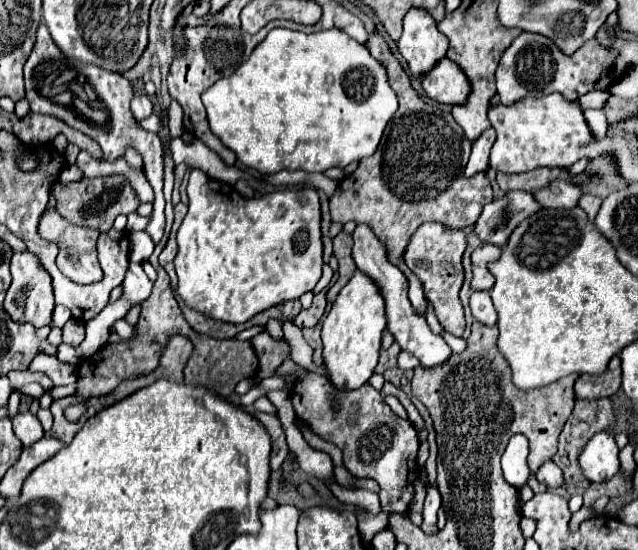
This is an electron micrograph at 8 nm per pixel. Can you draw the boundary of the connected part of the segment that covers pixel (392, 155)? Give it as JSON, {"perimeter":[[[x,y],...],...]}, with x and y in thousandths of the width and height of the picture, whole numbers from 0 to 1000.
{"perimeter":[[[591,58],[578,76],[578,95],[588,109],[600,113],[610,156],[625,178],[625,200],[610,218],[591,276],[569,287],[563,305],[531,331],[525,353],[519,356],[519,396],[534,407],[547,400],[575,407],[594,433],[600,433],[610,476],[632,491],[641,509],[644,553],[654,571],[663,571],[669,553],[663,516],[632,476],[632,458],[644,425],[663,404],[688,404],[704,418],[738,411],[751,396],[754,378],[773,364],[773,345],[763,320],[729,324],[726,309],[738,280],[738,258],[732,255],[726,233],[710,218],[707,204],[685,211],[682,196],[654,175],[629,116]]]}

